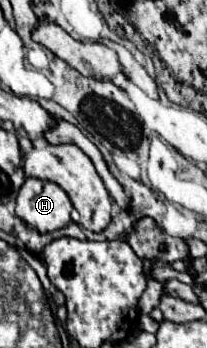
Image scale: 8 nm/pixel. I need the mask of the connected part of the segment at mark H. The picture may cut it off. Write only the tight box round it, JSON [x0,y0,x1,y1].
[17,178,73,232]

